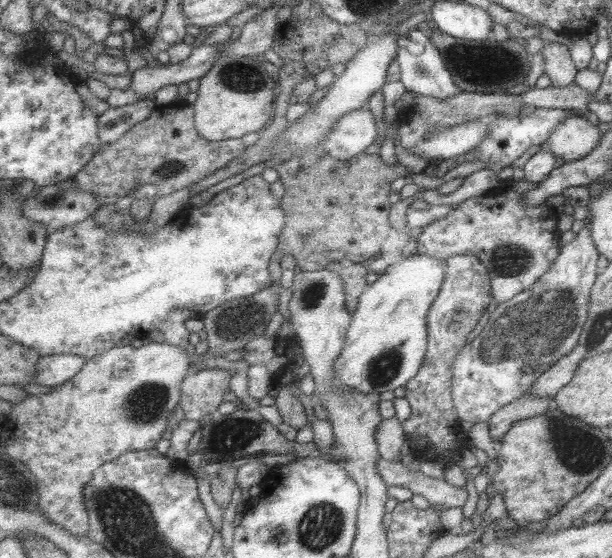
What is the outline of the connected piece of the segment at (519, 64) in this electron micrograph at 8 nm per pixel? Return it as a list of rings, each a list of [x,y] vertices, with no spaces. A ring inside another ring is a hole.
[[[439,29],[430,36],[431,44],[438,50],[446,68],[452,74],[452,80],[456,86],[460,86],[460,92],[482,92],[482,94],[496,94],[498,90],[508,90],[513,86],[524,82],[528,74],[531,58],[526,54],[522,39],[509,37],[502,42],[494,40],[494,32],[488,38],[480,42],[453,38]]]

